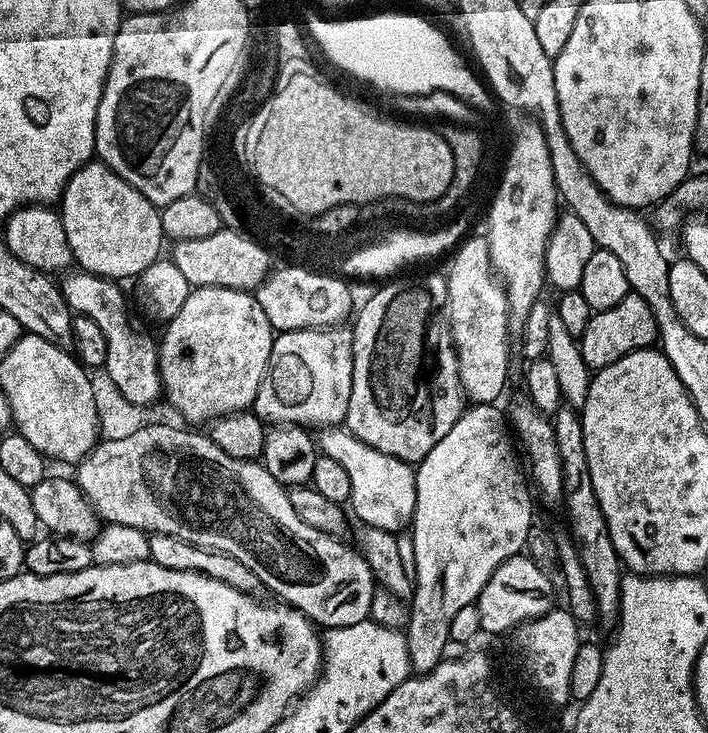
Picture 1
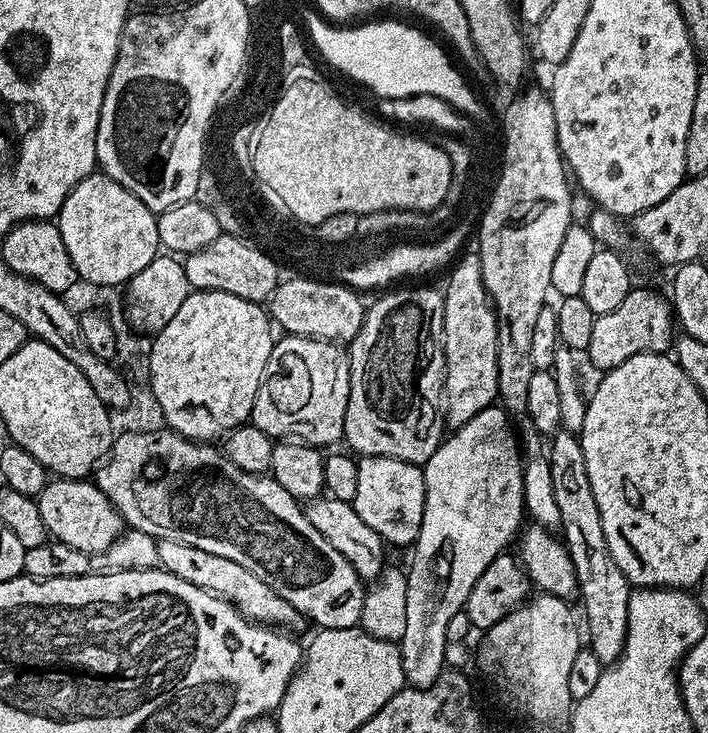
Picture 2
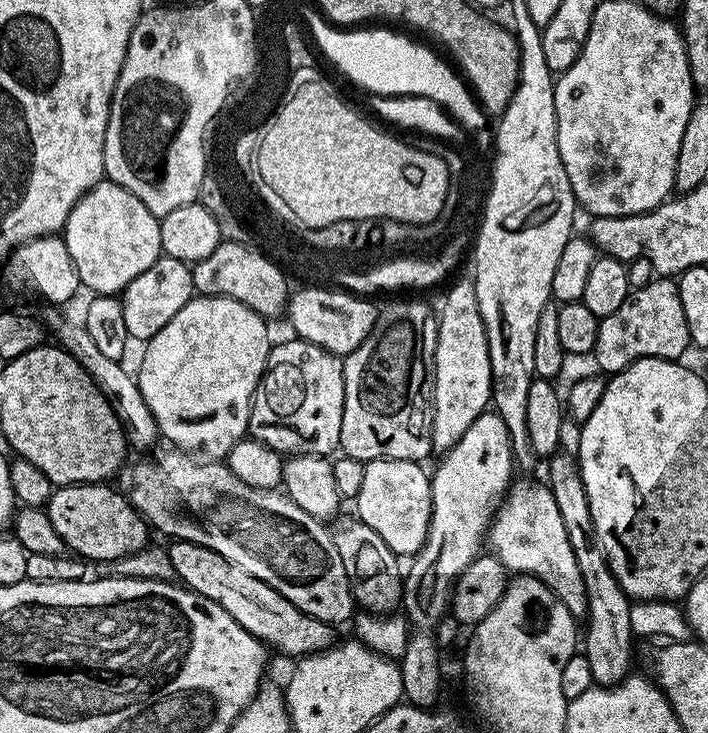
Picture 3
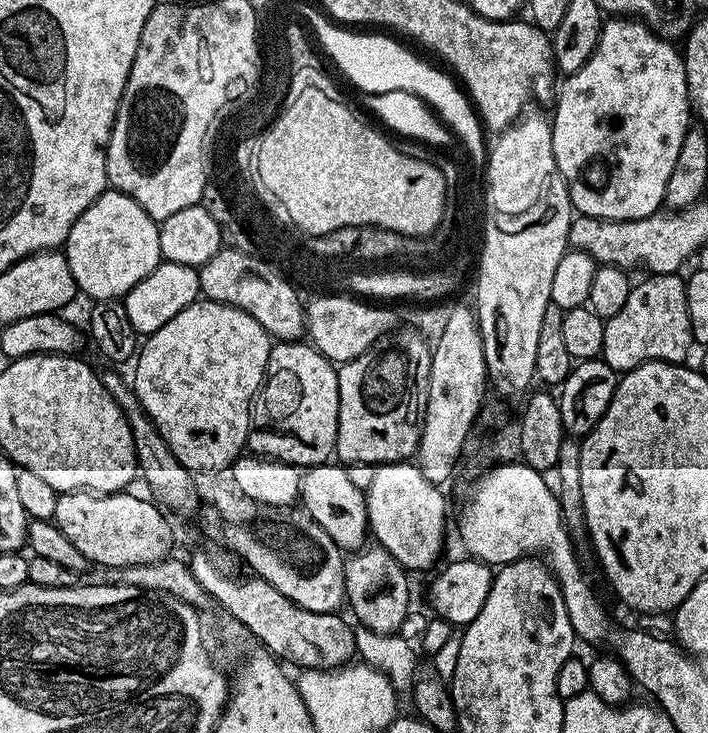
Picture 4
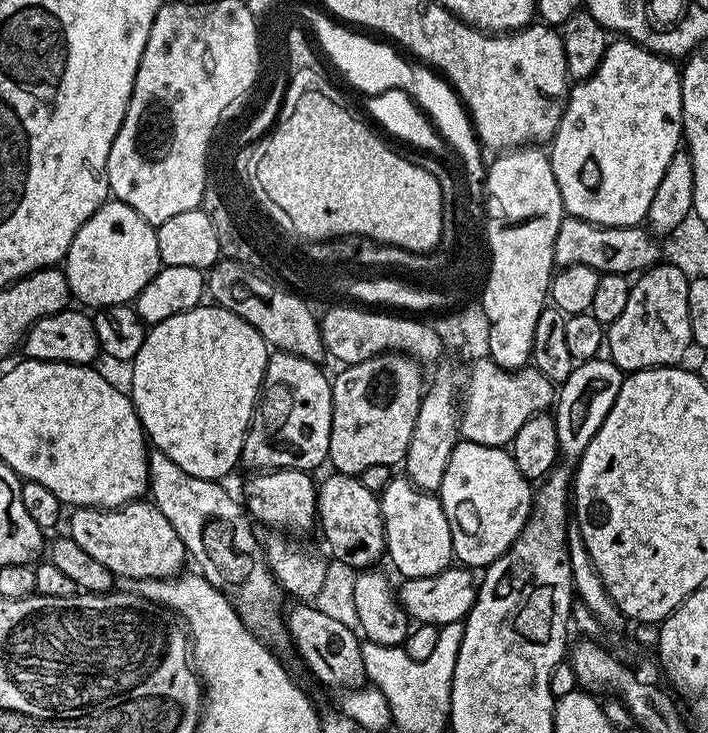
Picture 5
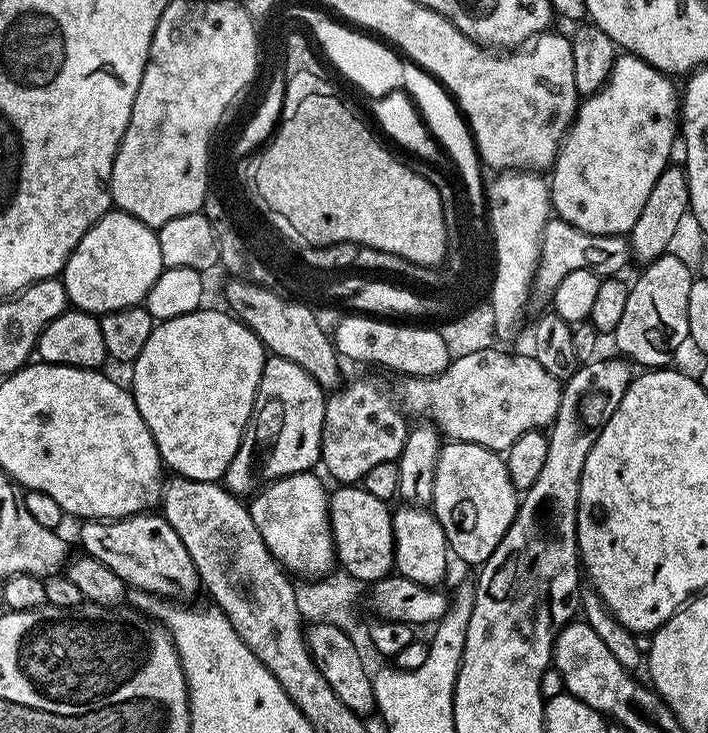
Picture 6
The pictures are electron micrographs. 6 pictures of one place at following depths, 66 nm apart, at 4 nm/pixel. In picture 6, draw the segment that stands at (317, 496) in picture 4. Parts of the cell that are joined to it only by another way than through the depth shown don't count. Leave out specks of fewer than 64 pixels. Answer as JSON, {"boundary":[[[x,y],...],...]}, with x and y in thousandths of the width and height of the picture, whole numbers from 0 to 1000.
{"boundary":[[[480,663],[476,667],[463,678],[463,705],[479,774],[510,794],[541,791],[555,779],[559,767],[555,694],[549,683],[535,682],[511,663]]]}

